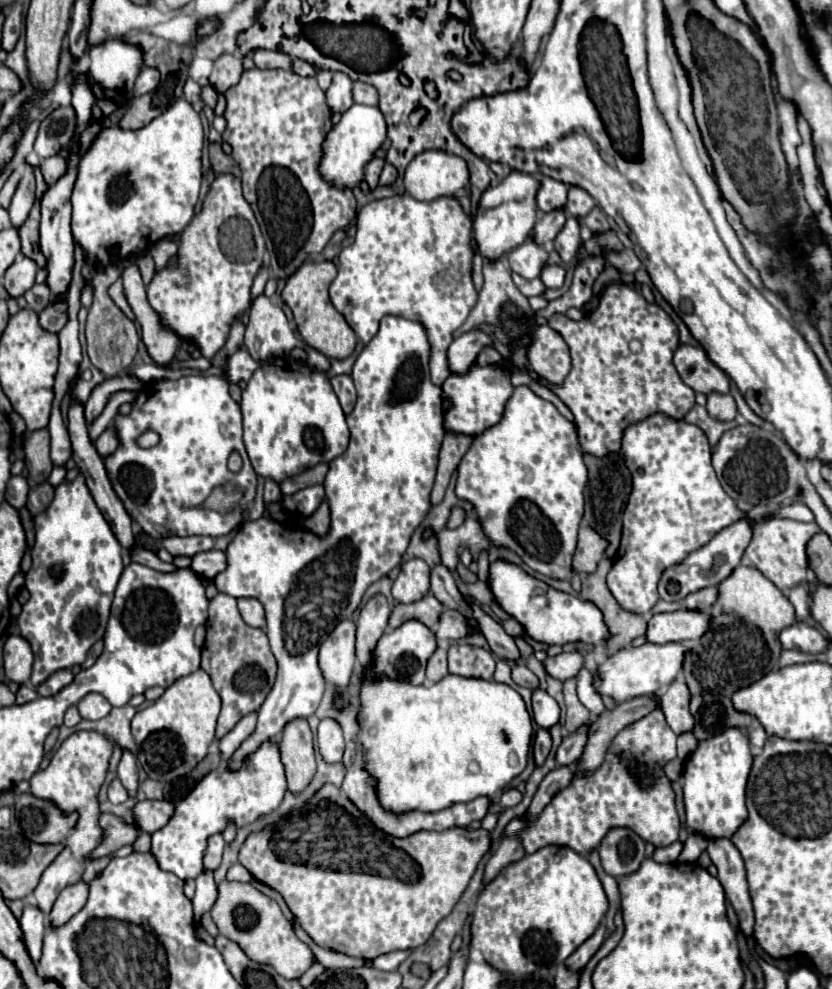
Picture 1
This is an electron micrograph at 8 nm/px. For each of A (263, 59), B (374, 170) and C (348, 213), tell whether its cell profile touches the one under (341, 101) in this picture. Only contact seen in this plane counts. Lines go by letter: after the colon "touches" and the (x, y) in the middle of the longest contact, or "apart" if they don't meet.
A: apart
B: apart
C: touches (327, 102)

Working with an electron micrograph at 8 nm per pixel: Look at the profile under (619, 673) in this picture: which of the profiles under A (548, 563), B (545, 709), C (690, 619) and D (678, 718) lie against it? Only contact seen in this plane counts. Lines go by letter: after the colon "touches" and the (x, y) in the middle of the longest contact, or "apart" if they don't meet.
A: apart
B: apart
C: touches (667, 641)
D: touches (669, 685)

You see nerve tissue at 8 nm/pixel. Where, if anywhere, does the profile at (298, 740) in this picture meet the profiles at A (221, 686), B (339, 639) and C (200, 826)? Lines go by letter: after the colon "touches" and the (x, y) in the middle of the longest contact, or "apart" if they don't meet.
A: apart
B: apart
C: touches (282, 764)

